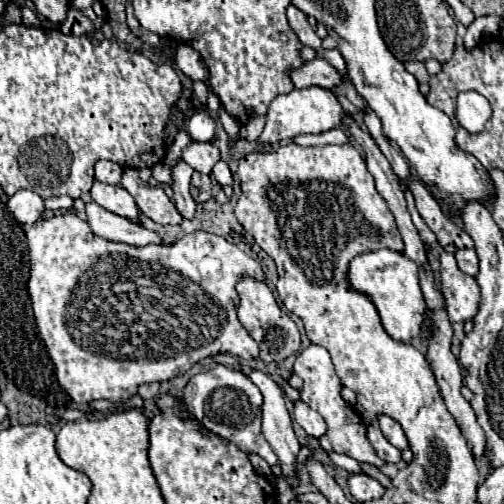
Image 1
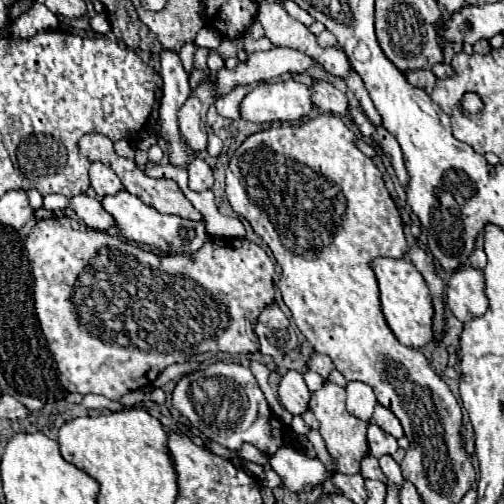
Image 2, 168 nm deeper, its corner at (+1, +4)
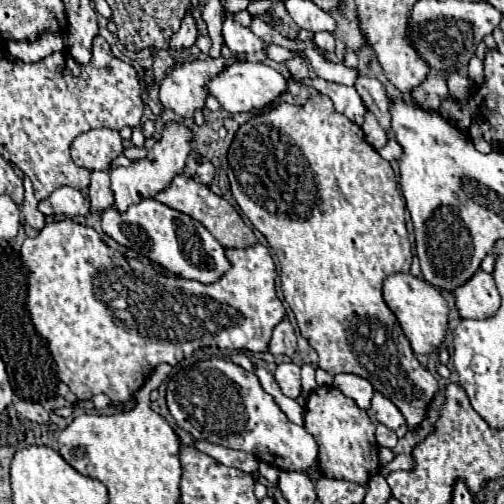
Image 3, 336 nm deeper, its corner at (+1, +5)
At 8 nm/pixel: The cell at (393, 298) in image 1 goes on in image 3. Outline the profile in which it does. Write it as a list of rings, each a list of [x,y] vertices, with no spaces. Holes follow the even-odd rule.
[[[397,272],[397,274],[391,274],[385,278],[383,298],[385,298],[385,304],[389,306],[389,310],[397,316],[401,330],[407,336],[407,340],[411,342],[411,348],[415,354],[431,354],[441,346],[445,332],[447,332],[449,306],[435,286],[431,286],[429,282],[425,282],[423,278],[417,278],[413,274]]]

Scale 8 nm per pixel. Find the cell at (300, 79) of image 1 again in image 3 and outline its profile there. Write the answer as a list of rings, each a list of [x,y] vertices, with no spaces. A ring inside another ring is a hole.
[[[223,56],[217,60],[201,58],[173,68],[171,74],[161,82],[161,104],[185,120],[193,118],[195,110],[205,108],[205,98],[209,96],[205,82],[209,82],[213,74],[221,74],[221,66],[229,66],[229,60]]]

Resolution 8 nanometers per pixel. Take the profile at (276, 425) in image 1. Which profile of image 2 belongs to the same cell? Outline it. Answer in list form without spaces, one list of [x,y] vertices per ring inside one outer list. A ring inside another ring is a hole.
[[[279,449],[271,457],[269,465],[281,477],[283,487],[293,493],[317,487],[331,475],[321,459],[309,459],[299,449]]]

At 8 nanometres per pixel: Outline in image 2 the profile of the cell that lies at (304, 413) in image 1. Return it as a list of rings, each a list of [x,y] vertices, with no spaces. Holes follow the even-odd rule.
[[[287,371],[279,383],[279,401],[291,415],[301,415],[309,405],[309,389],[299,371]]]

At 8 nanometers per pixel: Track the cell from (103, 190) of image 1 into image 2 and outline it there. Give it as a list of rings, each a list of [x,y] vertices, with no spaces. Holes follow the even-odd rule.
[[[125,189],[119,191],[117,195],[105,197],[101,203],[103,203],[103,209],[113,217],[115,227],[125,239],[133,239],[137,243],[157,247],[165,255],[193,255],[209,239],[205,225],[201,221],[181,219],[177,215],[161,215],[157,209],[145,205],[141,199],[137,199]]]

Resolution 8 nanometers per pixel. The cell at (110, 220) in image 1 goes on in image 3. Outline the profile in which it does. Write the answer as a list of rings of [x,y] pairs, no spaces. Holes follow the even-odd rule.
[[[61,186],[53,192],[53,196],[49,196],[47,200],[41,200],[38,204],[39,210],[45,214],[58,215],[69,214],[69,216],[89,216],[91,214],[91,206],[89,200],[77,190],[77,188],[69,188],[69,186]]]

